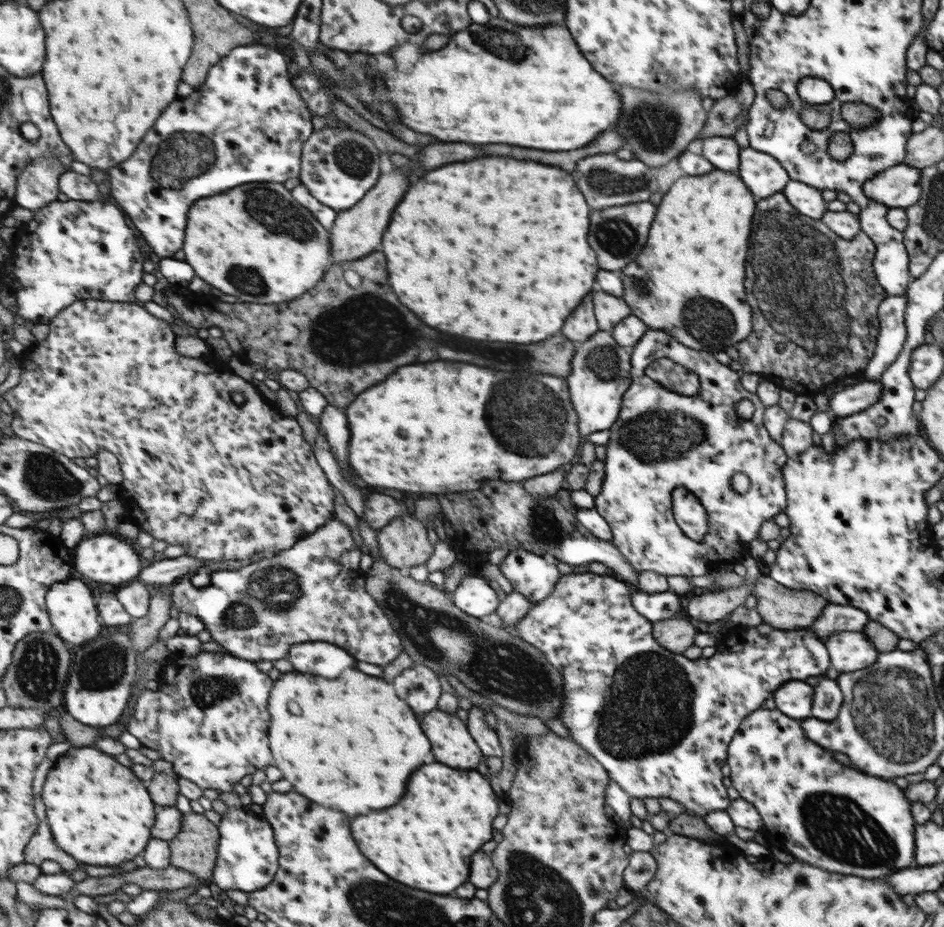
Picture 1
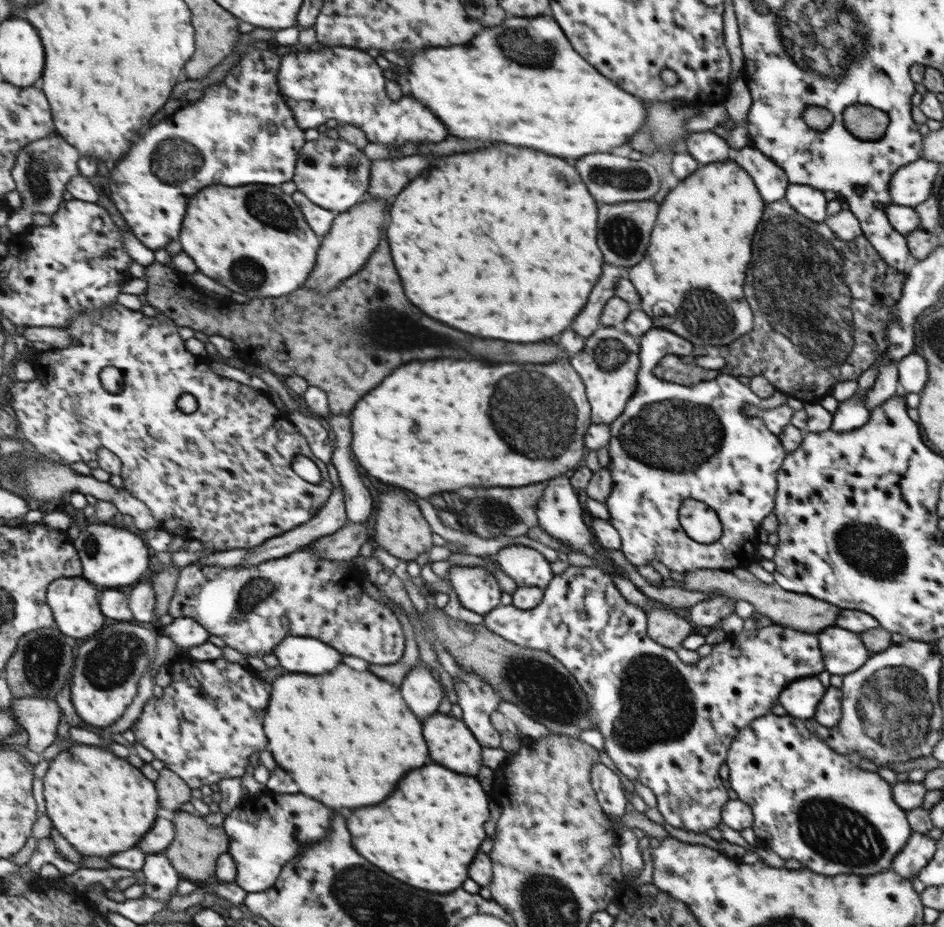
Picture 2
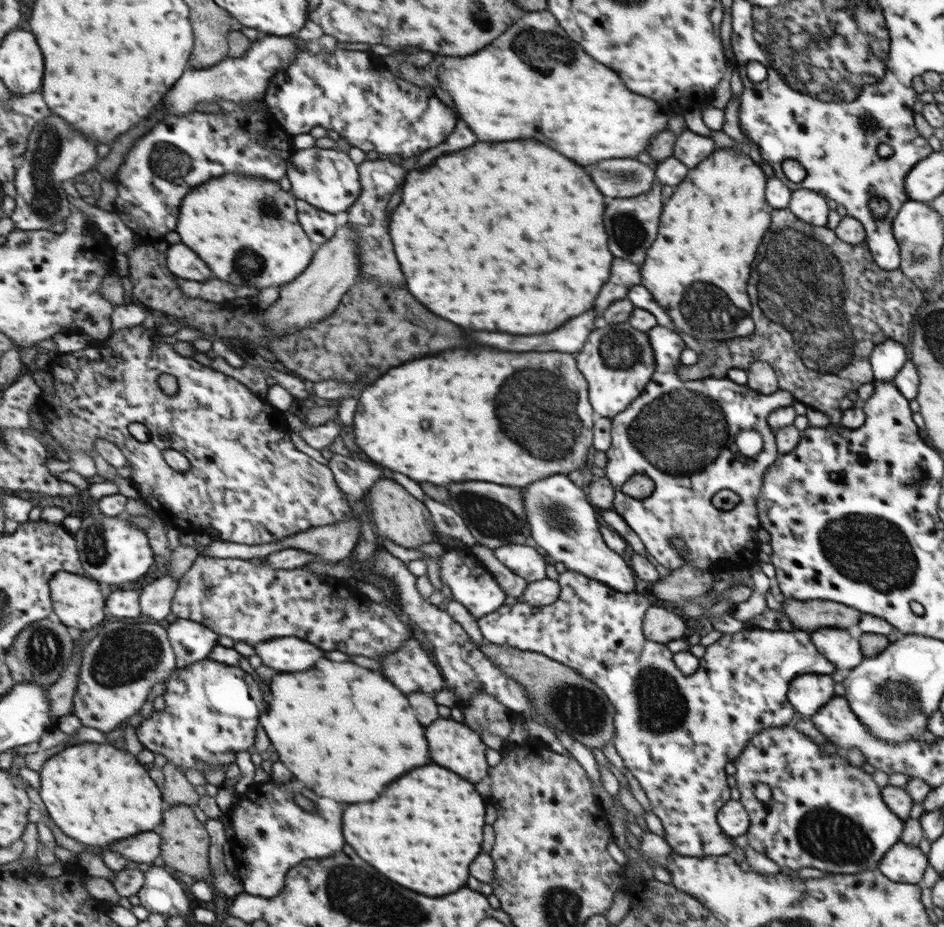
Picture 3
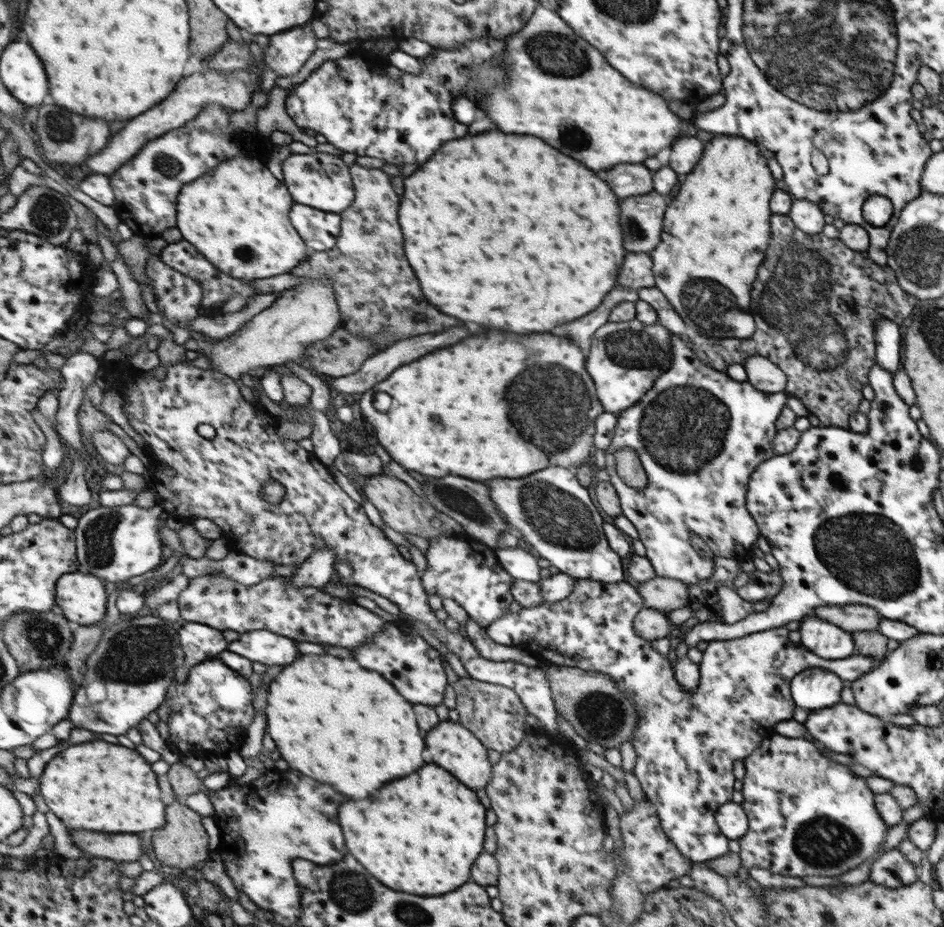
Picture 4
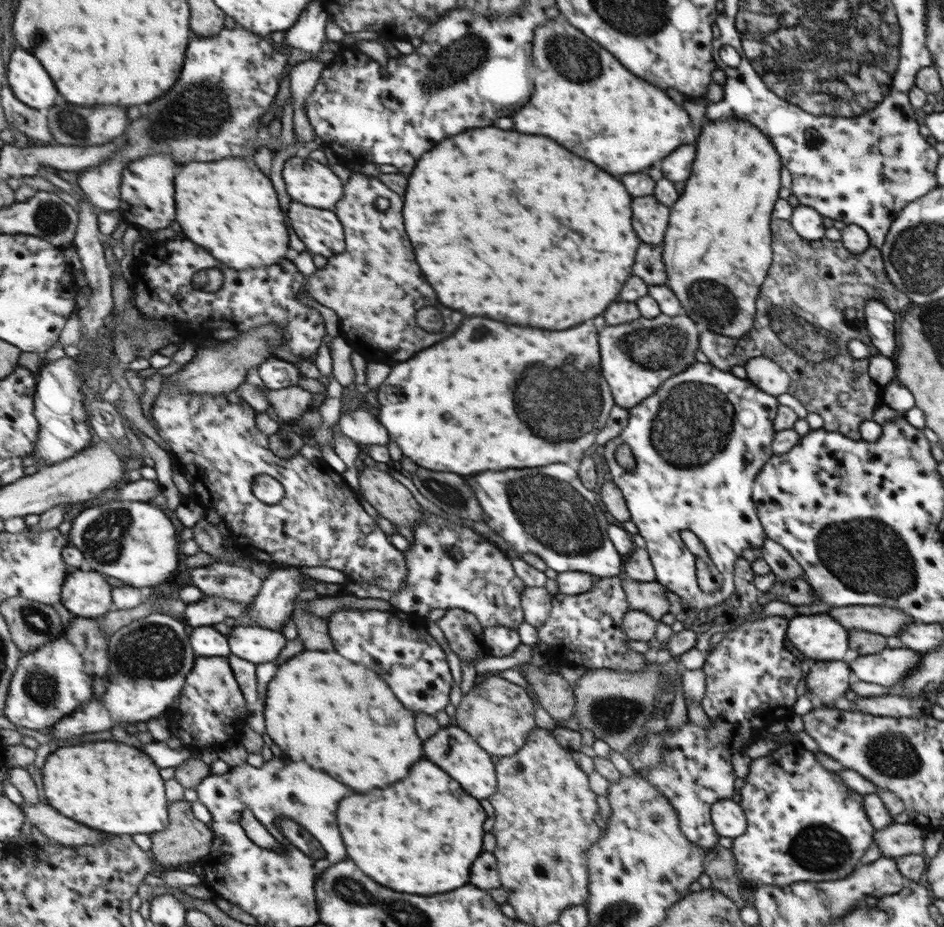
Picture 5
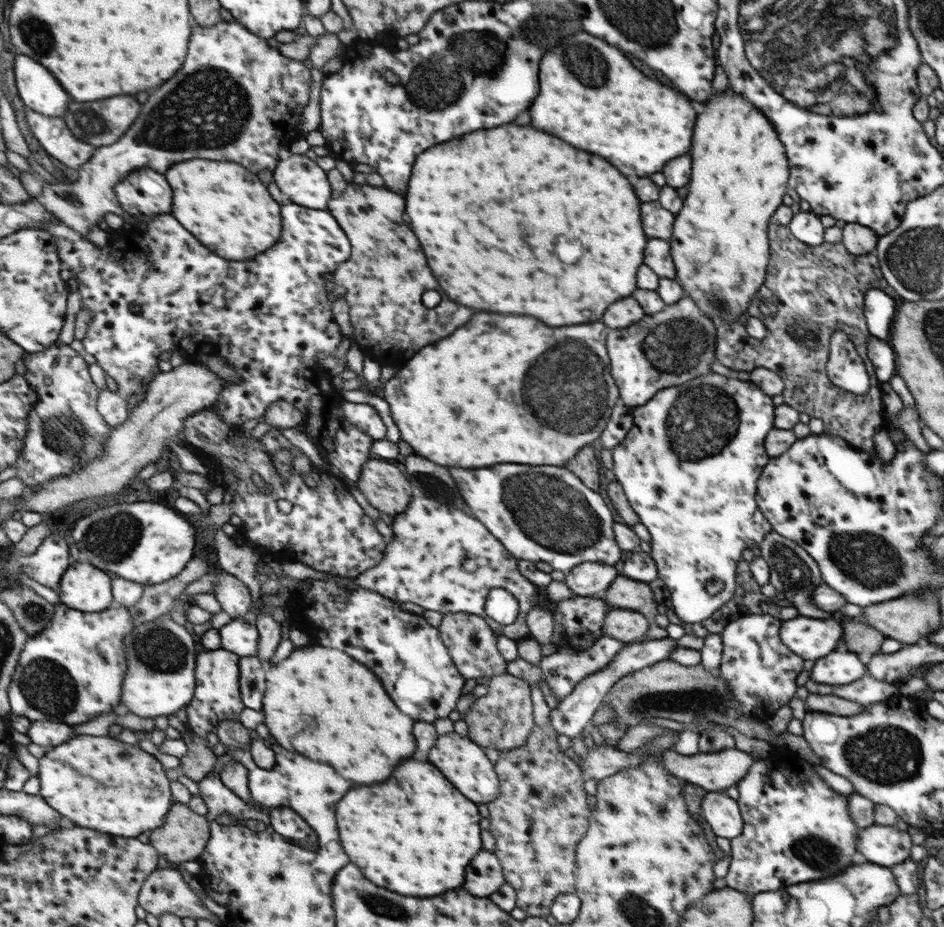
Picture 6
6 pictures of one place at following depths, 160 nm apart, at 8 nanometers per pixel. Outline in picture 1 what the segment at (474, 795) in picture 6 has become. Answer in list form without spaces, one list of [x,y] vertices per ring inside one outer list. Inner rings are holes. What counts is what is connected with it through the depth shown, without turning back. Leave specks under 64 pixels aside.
[[[434,709],[423,718],[423,728],[429,740],[433,740],[433,756],[449,768],[475,768],[481,760],[479,746],[465,724],[453,713]]]

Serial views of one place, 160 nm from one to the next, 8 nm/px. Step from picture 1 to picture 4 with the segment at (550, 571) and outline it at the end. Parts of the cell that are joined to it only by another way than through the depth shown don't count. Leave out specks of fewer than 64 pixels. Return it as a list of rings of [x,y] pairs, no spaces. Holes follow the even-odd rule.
[[[518,545],[513,548],[495,549],[496,556],[504,571],[517,580],[527,580],[537,583],[539,581],[539,566],[535,558],[523,552]]]

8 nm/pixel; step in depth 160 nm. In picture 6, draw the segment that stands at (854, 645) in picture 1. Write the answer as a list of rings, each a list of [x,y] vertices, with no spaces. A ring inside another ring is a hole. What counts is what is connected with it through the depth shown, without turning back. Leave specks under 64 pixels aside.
[[[797,615],[795,618],[781,622],[780,640],[787,648],[792,649],[796,656],[805,658],[811,664],[823,656],[838,649],[837,640],[841,640],[842,620],[823,620],[805,618]]]

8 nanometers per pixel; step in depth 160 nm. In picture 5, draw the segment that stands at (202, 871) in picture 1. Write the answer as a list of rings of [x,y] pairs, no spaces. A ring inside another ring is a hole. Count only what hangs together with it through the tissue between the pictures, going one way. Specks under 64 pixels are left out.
[[[187,800],[170,803],[168,809],[170,814],[169,826],[164,831],[152,833],[153,836],[151,836],[151,838],[153,838],[153,840],[151,840],[150,853],[159,868],[186,868],[189,862],[197,863],[212,851],[215,832],[211,826],[195,818],[191,803]]]

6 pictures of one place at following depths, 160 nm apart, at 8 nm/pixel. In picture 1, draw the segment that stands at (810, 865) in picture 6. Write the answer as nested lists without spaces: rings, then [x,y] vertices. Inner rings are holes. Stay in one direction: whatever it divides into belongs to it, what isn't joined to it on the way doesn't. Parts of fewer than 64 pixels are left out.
[[[757,709],[740,724],[739,730],[733,735],[731,742],[728,744],[728,763],[726,766],[728,785],[733,787],[743,800],[754,805],[759,811],[759,815],[763,819],[763,828],[759,829],[758,832],[766,837],[771,850],[779,848],[790,854],[794,860],[805,861],[807,864],[816,865],[817,868],[823,868],[827,872],[865,877],[866,879],[887,877],[902,868],[916,866],[915,826],[917,824],[909,814],[907,796],[901,794],[901,790],[895,784],[887,782],[887,779],[881,780],[881,777],[867,776],[867,773],[861,774],[857,770],[851,770],[851,768],[843,766],[833,758],[830,750],[821,748],[821,745],[815,744],[804,735],[803,727],[799,721],[785,716],[779,710]]]

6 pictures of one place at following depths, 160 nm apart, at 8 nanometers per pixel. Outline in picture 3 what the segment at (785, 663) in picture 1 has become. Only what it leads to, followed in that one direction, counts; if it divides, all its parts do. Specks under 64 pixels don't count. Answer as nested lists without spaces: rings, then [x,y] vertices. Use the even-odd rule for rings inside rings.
[[[566,570],[559,573],[556,579],[560,591],[558,597],[548,605],[540,607],[537,605],[528,605],[518,600],[512,605],[501,605],[496,611],[490,612],[488,615],[476,619],[478,628],[483,636],[484,641],[488,641],[493,645],[506,645],[509,648],[521,649],[522,651],[537,652],[541,655],[551,657],[552,660],[559,661],[560,664],[567,665],[572,668],[576,674],[584,677],[585,680],[592,681],[593,684],[604,692],[604,696],[610,702],[609,706],[613,708],[616,715],[613,716],[614,731],[616,734],[612,738],[612,745],[617,754],[624,762],[624,766],[631,771],[633,776],[649,801],[652,813],[660,820],[660,825],[664,829],[664,839],[671,846],[672,852],[680,853],[681,856],[721,856],[732,855],[732,847],[730,838],[722,833],[720,829],[719,810],[729,800],[729,786],[725,782],[725,764],[732,762],[744,750],[745,745],[750,742],[753,735],[756,735],[764,728],[775,728],[777,726],[787,725],[793,718],[792,704],[785,702],[785,686],[789,684],[789,680],[793,680],[795,676],[801,674],[831,674],[833,672],[833,664],[825,660],[823,656],[817,654],[817,650],[813,648],[813,644],[809,642],[809,636],[805,632],[783,632],[783,630],[765,630],[757,628],[743,628],[733,634],[723,634],[713,644],[705,647],[705,654],[699,660],[698,669],[685,677],[677,668],[673,654],[669,653],[663,644],[658,644],[647,640],[642,635],[642,618],[646,608],[651,605],[653,600],[645,592],[622,593],[616,589],[609,588],[606,584],[601,584],[599,580],[593,580],[584,573]]]

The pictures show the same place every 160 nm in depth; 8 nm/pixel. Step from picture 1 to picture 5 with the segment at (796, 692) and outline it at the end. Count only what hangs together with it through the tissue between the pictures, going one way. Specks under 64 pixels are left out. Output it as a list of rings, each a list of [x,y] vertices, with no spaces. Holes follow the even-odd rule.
[[[839,660],[809,662],[805,674],[805,691],[810,691],[824,707],[839,698],[849,686],[849,666]]]

